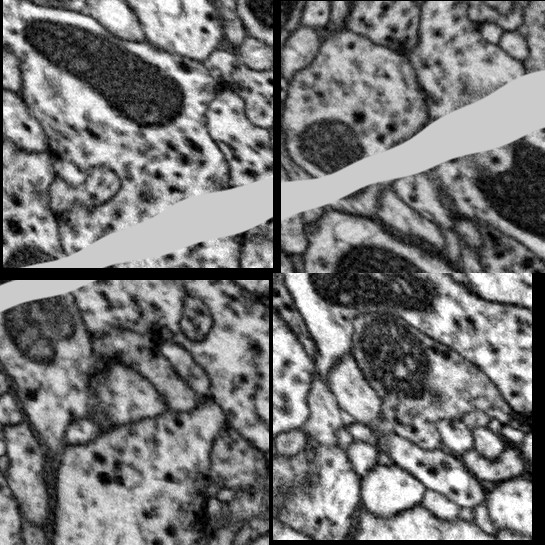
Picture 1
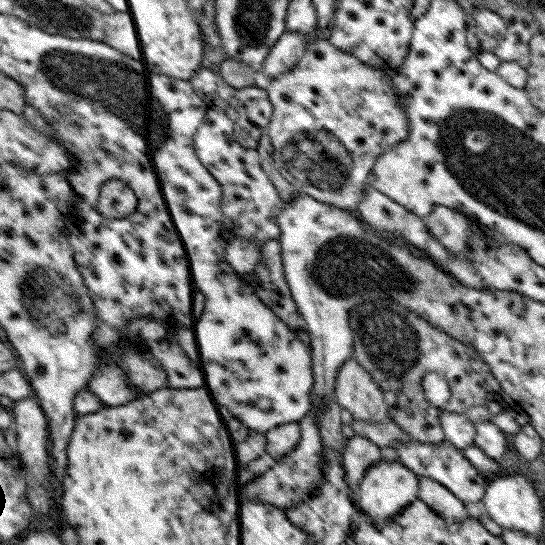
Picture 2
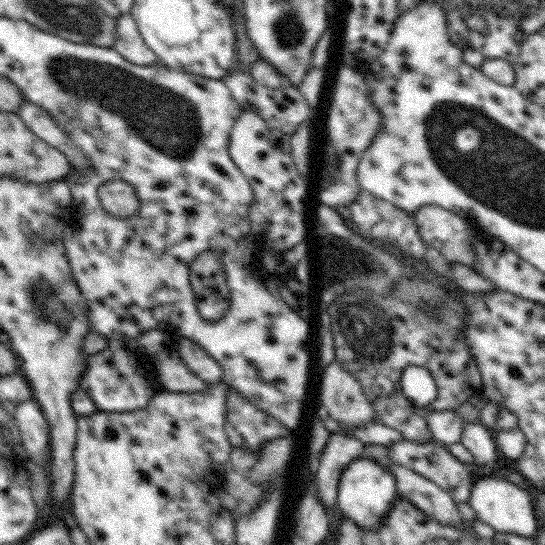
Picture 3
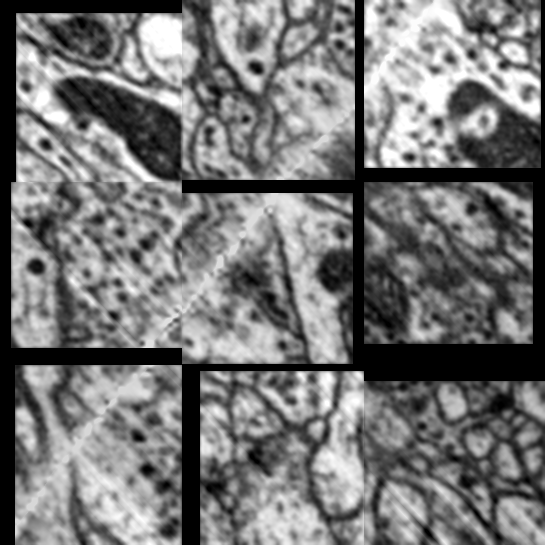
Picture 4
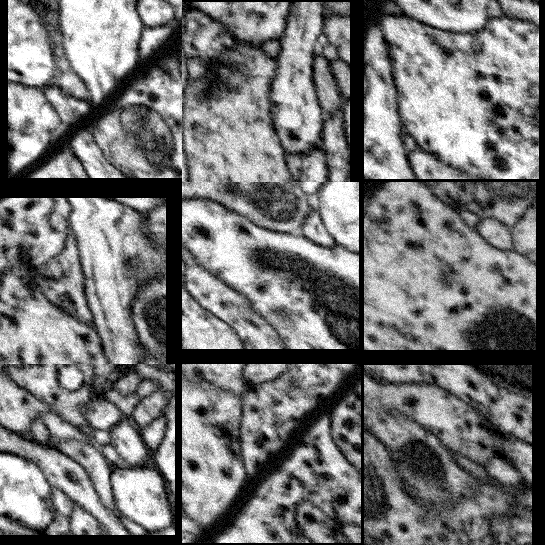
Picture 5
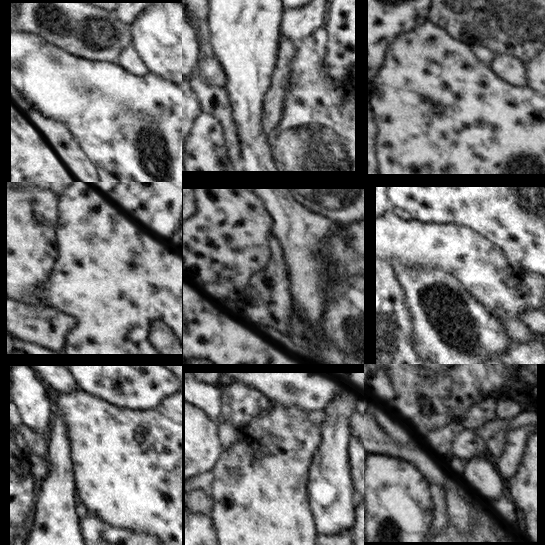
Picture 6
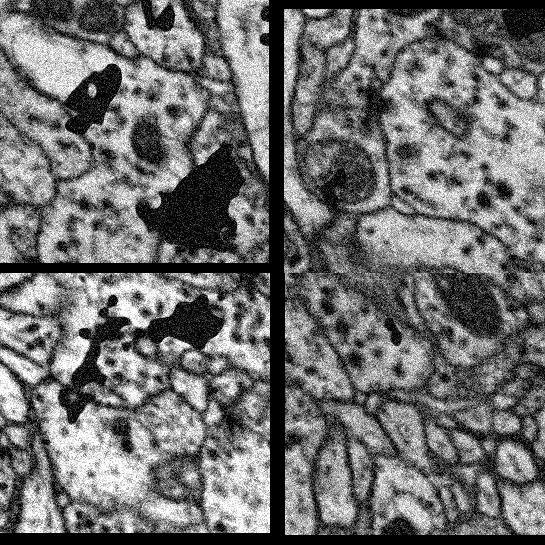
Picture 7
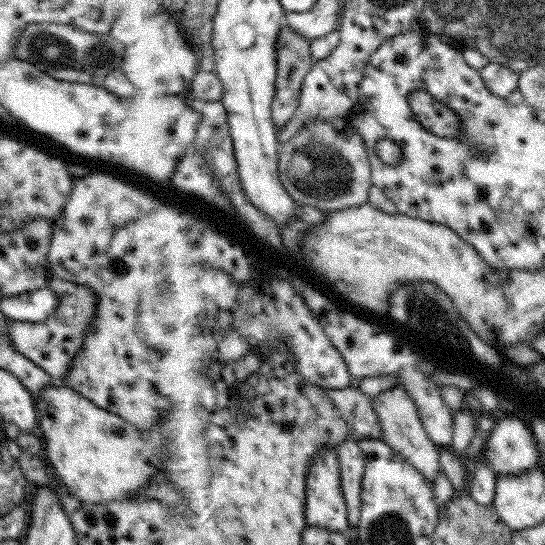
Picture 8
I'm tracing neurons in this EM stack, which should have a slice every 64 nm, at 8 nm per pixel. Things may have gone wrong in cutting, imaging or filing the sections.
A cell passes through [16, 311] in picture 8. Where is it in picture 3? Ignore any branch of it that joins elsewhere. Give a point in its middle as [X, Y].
[161, 130]

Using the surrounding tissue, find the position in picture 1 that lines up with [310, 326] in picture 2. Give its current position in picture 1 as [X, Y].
[308, 330]

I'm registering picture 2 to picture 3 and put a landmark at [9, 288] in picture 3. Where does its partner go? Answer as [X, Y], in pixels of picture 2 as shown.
[10, 285]

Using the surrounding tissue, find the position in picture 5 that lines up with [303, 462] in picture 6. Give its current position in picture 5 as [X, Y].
[268, 88]

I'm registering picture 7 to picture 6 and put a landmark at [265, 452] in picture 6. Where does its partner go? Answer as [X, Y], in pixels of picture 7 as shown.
[253, 438]

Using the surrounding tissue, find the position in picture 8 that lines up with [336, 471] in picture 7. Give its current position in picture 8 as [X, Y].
[328, 463]

